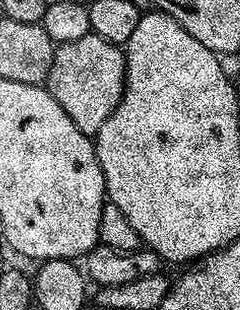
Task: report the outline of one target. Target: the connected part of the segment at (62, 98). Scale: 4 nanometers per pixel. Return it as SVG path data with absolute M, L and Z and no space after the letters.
M89 32L85 35L85 39L73 39L73 43L65 43L56 48L53 55L53 67L49 71L45 87L53 95L53 99L57 99L57 103L61 103L65 115L69 115L69 119L73 119L73 123L77 123L77 127L82 133L94 135L101 131L105 119L109 119L109 115L113 115L117 103L121 103L125 82L127 82L127 58L124 50L118 45L101 39L96 33Z

